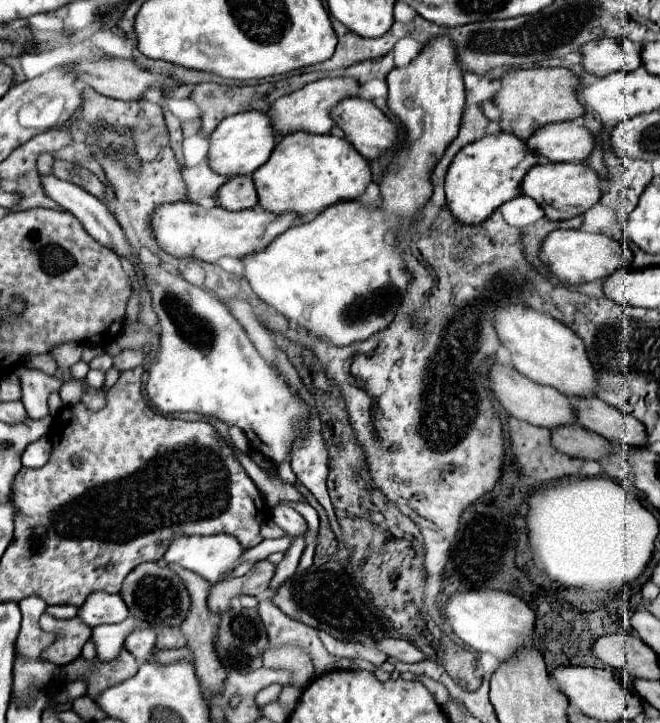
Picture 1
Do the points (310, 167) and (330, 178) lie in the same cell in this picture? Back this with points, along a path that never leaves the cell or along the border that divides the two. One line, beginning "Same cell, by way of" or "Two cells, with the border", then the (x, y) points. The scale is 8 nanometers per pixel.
Same cell, by way of (317, 182)

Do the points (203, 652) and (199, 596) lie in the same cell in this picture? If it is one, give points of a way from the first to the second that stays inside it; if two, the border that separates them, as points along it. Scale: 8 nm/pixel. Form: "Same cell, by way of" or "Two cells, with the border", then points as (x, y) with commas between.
Same cell, by way of (199, 624)

